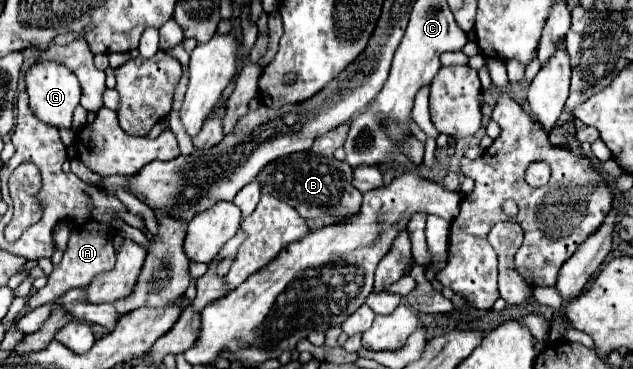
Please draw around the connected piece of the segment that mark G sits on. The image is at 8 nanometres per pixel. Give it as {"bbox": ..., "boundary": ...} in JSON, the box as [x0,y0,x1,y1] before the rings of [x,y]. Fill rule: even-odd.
{"bbox":[25,60,81,128],"boundary":[[[53,60],[35,62],[25,74],[25,84],[29,94],[29,108],[39,120],[49,122],[57,128],[71,128],[71,118],[73,118],[73,110],[79,104],[81,88],[77,76],[65,64],[57,64]]]}

